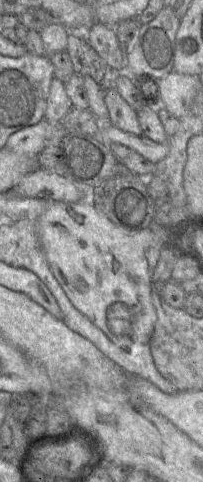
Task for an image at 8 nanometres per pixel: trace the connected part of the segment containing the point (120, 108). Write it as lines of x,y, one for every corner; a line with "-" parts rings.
114,87
106,89
105,103
109,112
109,124
128,133
143,134
137,111
121,97

